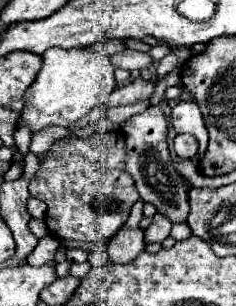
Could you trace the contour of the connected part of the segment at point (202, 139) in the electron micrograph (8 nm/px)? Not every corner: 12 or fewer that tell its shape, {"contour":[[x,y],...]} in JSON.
{"contour":[[195,102],[172,109],[177,134],[197,136],[199,152],[191,158],[197,166],[207,150],[207,128]]}

